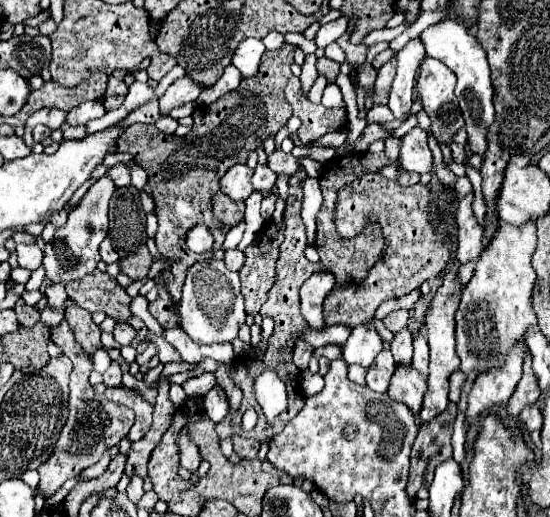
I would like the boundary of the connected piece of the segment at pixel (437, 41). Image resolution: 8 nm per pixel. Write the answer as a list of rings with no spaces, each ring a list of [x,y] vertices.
[[[446,17],[440,23],[430,25],[422,35],[420,35],[428,57],[440,59],[446,67],[454,71],[458,77],[456,81],[456,97],[462,109],[462,115],[466,119],[466,131],[468,131],[468,141],[472,147],[472,153],[484,155],[486,151],[486,129],[494,121],[494,105],[492,105],[492,81],[490,81],[490,67],[486,61],[486,51],[478,43],[476,35],[470,33],[468,25],[462,23],[458,17]]]

